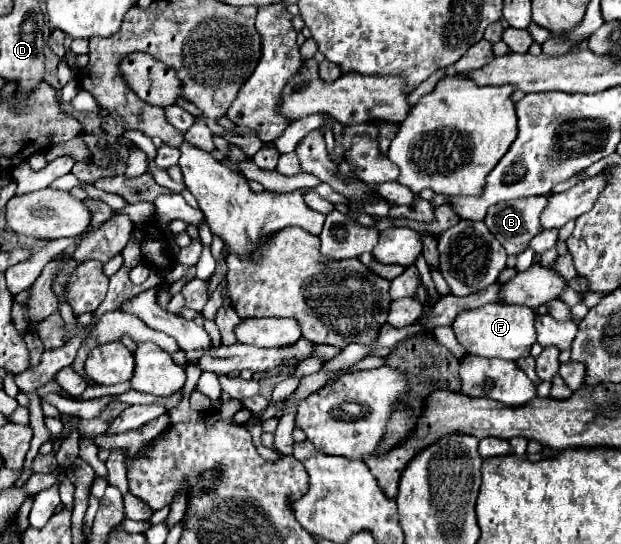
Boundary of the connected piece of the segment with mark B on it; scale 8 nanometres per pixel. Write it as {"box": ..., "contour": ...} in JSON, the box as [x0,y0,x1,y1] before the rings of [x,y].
{"box":[485,196,547,256],"contour":[[[527,196],[519,200],[499,202],[489,208],[485,224],[503,244],[507,254],[517,256],[539,232],[543,232],[541,212],[547,208],[547,204],[547,196]]]}

